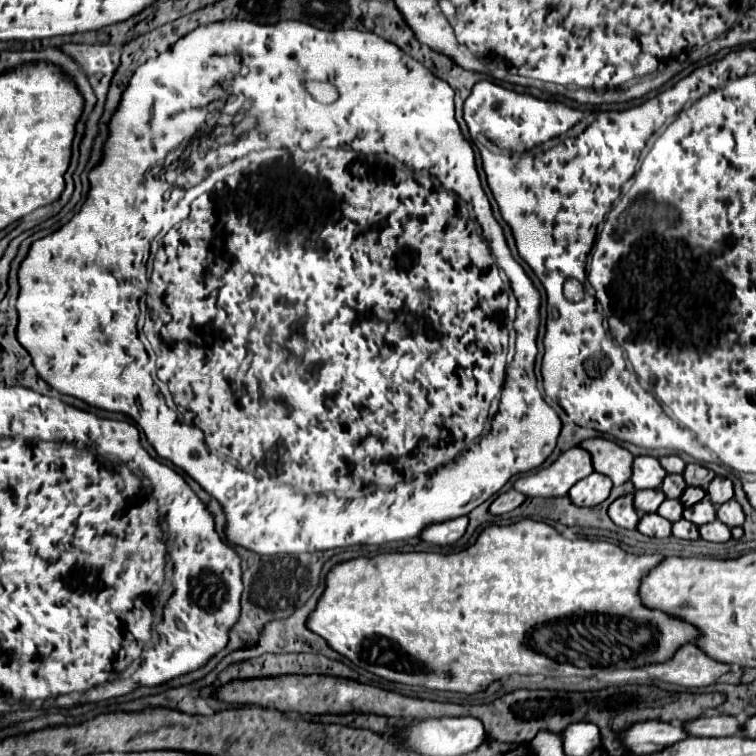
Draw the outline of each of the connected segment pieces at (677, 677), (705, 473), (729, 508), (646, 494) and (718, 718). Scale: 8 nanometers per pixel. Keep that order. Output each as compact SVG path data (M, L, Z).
M685 644L677 650L675 658L663 664L645 666L651 678L661 678L685 688L701 688L715 682L719 676L731 670L729 664L709 658L699 646Z
M687 464L683 470L683 478L687 486L701 486L703 490L709 486L709 482L715 478L715 472L707 470L701 464Z
M729 500L729 502L721 504L721 506L717 506L717 518L723 524L727 524L729 528L733 528L733 526L741 526L743 524L745 514L743 514L741 506L735 500Z
M659 488L657 490L637 490L635 492L635 510L639 514L657 512L657 508L663 500L665 500L665 494Z
M705 714L693 722L683 724L685 730L691 736L735 736L743 730L743 724L739 724L737 718L725 716L725 714Z

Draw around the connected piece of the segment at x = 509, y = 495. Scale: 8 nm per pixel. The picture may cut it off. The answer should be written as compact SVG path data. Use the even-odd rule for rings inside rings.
M509 490L509 492L505 492L505 494L499 494L499 496L491 502L489 512L495 514L495 516L505 514L505 512L511 512L511 510L517 508L523 500L525 500L523 494L519 494L517 490Z

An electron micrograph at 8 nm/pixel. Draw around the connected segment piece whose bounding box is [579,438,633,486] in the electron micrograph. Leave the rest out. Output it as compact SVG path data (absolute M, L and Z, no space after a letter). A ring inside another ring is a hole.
M587 438L579 444L579 448L587 450L593 460L593 470L611 478L613 486L619 486L631 478L633 456L625 448L617 446L607 438Z

